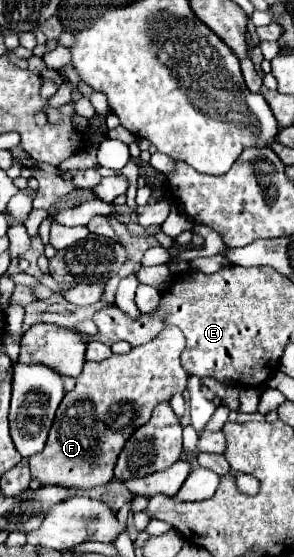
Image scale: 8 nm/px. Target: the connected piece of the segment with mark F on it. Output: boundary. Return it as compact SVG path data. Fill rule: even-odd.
M165 326L157 338L133 348L129 354L111 354L101 362L87 360L73 392L67 392L57 408L45 450L27 460L31 476L41 484L61 484L71 490L111 482L121 446L133 436L133 430L149 422L157 404L185 392L189 376L179 362L183 348L185 336L181 330Z

